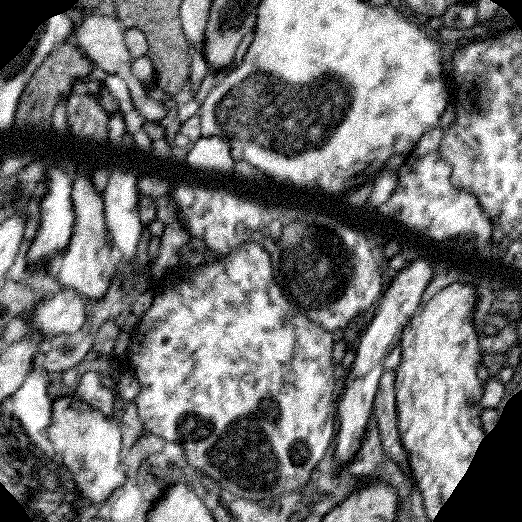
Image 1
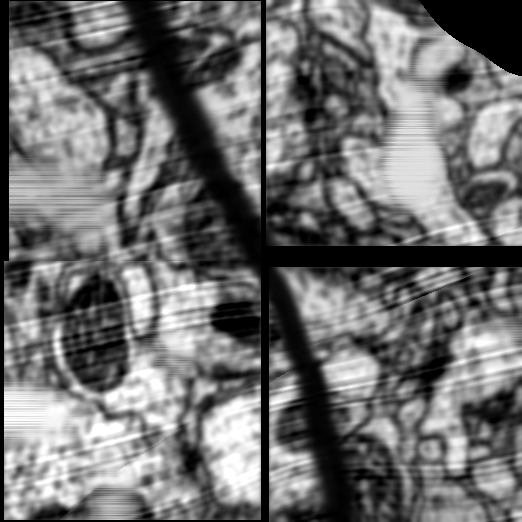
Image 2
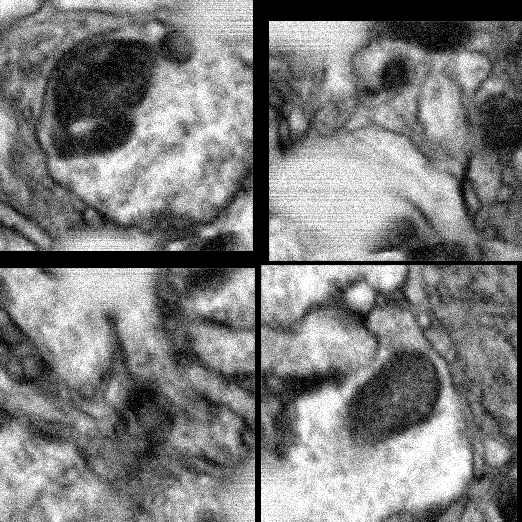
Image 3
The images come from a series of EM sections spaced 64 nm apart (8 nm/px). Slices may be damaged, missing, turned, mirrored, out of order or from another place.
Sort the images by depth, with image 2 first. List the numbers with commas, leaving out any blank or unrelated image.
2, 1, 3

